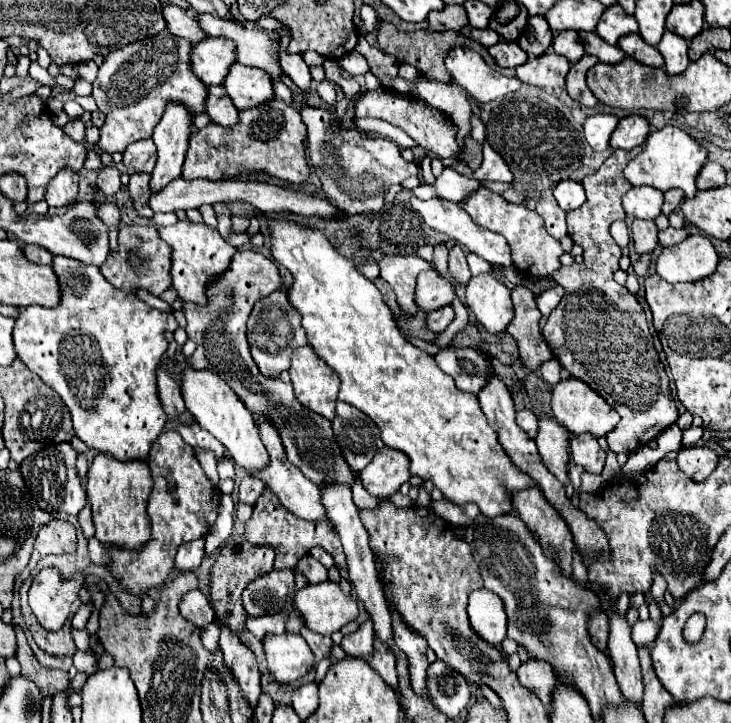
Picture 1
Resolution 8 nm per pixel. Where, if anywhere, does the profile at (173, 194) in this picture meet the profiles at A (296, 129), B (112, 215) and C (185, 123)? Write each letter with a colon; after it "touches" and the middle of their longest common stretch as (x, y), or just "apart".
A: touches (220, 179)
B: apart
C: touches (166, 185)

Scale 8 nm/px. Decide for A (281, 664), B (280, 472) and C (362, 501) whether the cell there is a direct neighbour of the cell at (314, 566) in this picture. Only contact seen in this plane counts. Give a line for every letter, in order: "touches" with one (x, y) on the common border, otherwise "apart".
A: apart
B: apart
C: apart

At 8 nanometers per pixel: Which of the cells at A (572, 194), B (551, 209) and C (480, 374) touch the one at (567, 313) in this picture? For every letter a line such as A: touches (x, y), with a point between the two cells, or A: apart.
A: touches (583, 202)
B: touches (566, 223)
C: apart

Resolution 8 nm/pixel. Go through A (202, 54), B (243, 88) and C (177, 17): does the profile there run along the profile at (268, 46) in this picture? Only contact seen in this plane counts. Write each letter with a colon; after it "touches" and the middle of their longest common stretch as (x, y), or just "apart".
A: touches (231, 41)
B: touches (256, 68)
C: touches (199, 26)

